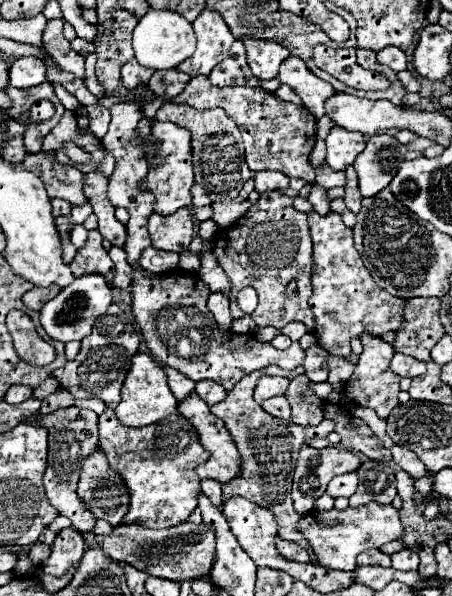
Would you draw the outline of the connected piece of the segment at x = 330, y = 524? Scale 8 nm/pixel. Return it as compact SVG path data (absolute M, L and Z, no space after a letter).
M363 504L359 508L345 508L345 510L325 510L325 512L309 512L307 516L299 518L299 532L311 544L317 560L321 566L331 570L353 570L355 558L359 552L369 548L381 548L391 540L399 540L403 536L403 526L399 520L399 512L391 504Z

